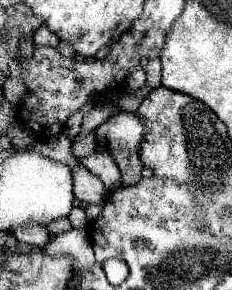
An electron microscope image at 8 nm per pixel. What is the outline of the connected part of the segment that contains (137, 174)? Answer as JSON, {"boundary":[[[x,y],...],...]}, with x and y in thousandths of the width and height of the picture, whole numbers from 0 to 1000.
{"boundary":[[[513,524],[504,545],[496,545],[522,600],[530,600],[530,641],[582,641],[599,634],[608,621],[608,593],[616,593],[616,566],[599,552],[591,531],[539,531],[539,524]]]}

